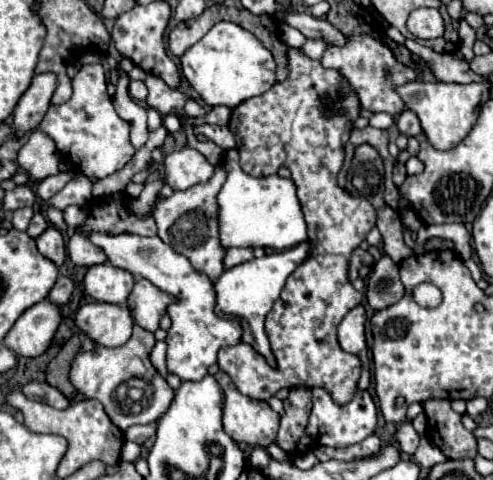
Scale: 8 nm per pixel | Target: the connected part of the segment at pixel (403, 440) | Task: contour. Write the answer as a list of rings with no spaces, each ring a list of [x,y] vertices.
[[[407,421],[407,423],[403,423],[403,425],[397,429],[395,441],[397,441],[401,453],[413,455],[415,449],[417,449],[417,445],[419,445],[419,435],[417,435],[417,431],[413,429],[413,425]]]

